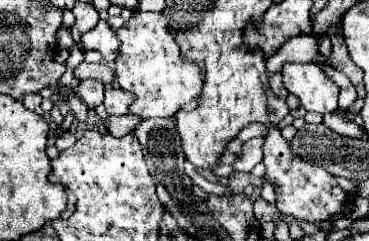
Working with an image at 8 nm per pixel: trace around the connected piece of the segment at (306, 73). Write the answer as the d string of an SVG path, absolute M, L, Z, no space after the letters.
M284 63L284 87L300 99L306 111L332 113L338 107L338 85L318 63Z

